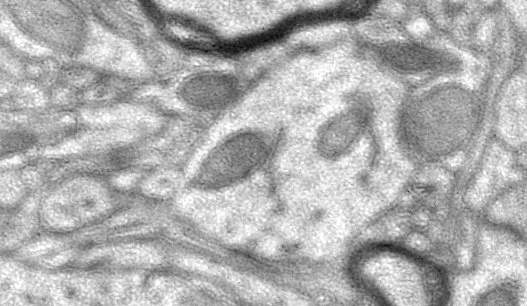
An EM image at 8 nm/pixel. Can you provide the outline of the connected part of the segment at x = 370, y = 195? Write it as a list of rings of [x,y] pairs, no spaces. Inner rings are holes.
[[[334,44],[317,50],[306,50],[295,53],[286,61],[275,66],[260,78],[258,78],[246,93],[244,93],[235,103],[233,103],[229,108],[224,110],[216,117],[213,123],[200,137],[186,162],[181,166],[183,176],[174,195],[168,201],[159,202],[166,202],[166,204],[168,204],[170,210],[174,212],[174,215],[176,217],[186,222],[187,224],[192,225],[193,228],[195,228],[198,232],[202,233],[206,237],[215,240],[224,247],[241,251],[252,257],[259,258],[267,262],[302,262],[321,264],[324,261],[334,261],[348,246],[351,240],[353,240],[364,228],[366,228],[381,214],[395,205],[396,201],[406,192],[409,180],[418,167],[418,165],[404,150],[400,139],[401,108],[408,94],[408,91],[409,86],[405,82],[382,70],[370,58],[363,57],[351,44]]]

